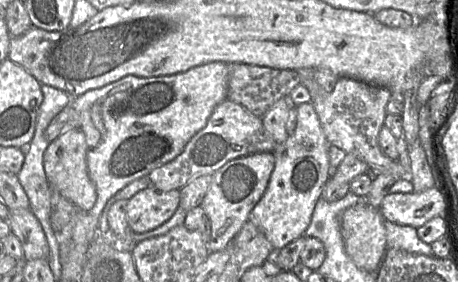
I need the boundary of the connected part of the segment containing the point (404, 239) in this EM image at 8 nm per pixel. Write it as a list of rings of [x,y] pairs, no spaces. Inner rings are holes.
[[[385,220],[387,249],[401,249],[409,253],[433,256],[430,244],[423,242],[417,235],[417,229],[411,226],[397,225]]]

